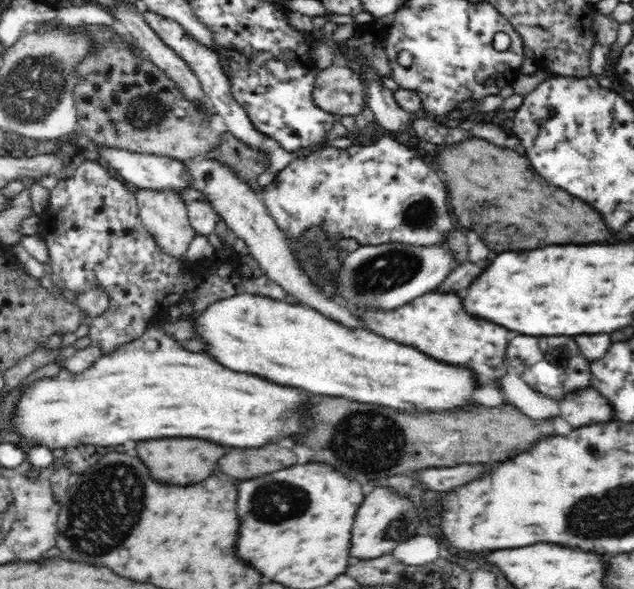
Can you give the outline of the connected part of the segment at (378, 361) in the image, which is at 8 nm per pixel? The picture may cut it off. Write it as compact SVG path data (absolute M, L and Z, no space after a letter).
M233 294L211 302L200 315L192 321L198 339L206 343L206 355L226 365L232 371L260 375L278 385L304 387L310 393L346 397L360 403L388 405L396 409L452 409L460 401L472 401L474 381L472 373L466 369L456 369L452 365L440 365L438 361L428 361L424 353L386 341L384 337L364 329L348 329L342 324L336 325L329 317L314 308L300 307L300 303L289 304L278 301L273 294Z

